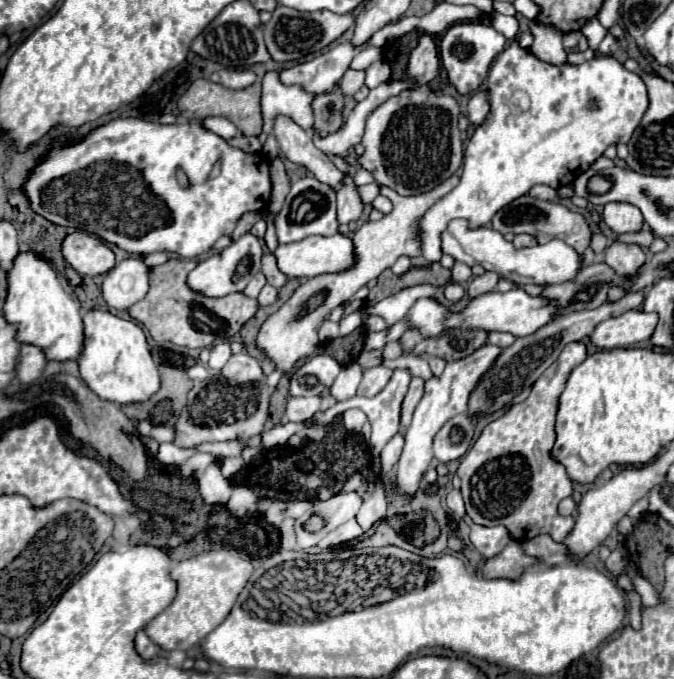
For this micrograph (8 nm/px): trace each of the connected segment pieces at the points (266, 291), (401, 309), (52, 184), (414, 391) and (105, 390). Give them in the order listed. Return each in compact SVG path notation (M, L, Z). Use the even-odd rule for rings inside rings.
M264 286L262 290L260 290L260 294L258 294L258 304L260 306L268 306L268 304L274 304L274 300L276 300L276 294L278 294L278 290L274 288L274 286Z
M416 284L416 286L410 286L410 288L404 288L384 300L380 300L378 304L370 306L370 304L364 304L360 308L360 312L364 316L370 316L370 314L378 314L378 316L384 316L388 326L392 326L394 322L398 322L408 310L410 306L420 300L420 298L426 298L426 296L434 296L438 290L438 286L432 286L432 284Z
M114 118L94 130L90 130L82 140L74 140L72 134L62 134L62 136L56 136L52 140L52 146L50 150L40 156L38 164L28 172L24 184L20 186L22 194L26 196L32 212L44 216L46 220L50 220L52 224L58 224L58 226L64 226L64 228L74 228L74 230L84 230L88 234L94 234L110 244L116 244L118 248L126 250L128 254L134 254L134 256L148 256L152 252L174 252L182 258L196 258L200 254L206 254L214 242L220 238L220 236L230 236L236 228L236 222L240 220L240 216L244 212L262 212L266 210L266 206L270 204L270 190L272 190L272 180L270 180L270 162L264 154L252 154L252 152L244 152L240 148L232 148L228 146L228 142L220 136L216 136L214 132L208 132L200 126L198 120L194 122L184 122L184 124L172 124L172 126L164 126L164 124L154 124L154 122L148 122L148 120L142 120L142 118ZM182 168L182 172L186 174L188 178L188 186L182 188L178 184L178 176L176 176L176 170Z
M412 378L410 382L410 388L402 400L402 416L400 416L400 424L404 428L410 426L410 420L412 420L412 412L416 408L416 404L420 402L422 398L422 386L424 386L424 380L422 378Z
M90 310L84 316L84 342L76 362L80 368L80 376L88 384L88 388L108 402L146 402L160 388L158 366L150 356L150 348L142 328L132 320L122 320L108 312Z

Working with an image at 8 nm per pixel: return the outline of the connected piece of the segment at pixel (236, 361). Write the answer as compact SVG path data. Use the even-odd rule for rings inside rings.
M240 352L234 354L226 366L222 368L222 374L234 382L234 384L242 384L242 382L256 382L258 378L262 378L262 368L260 364L248 354L248 352Z

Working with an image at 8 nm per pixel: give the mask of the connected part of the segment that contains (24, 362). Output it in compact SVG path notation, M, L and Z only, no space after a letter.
M24 344L22 354L18 358L18 382L30 384L38 380L44 374L44 368L48 364L46 352L40 346Z

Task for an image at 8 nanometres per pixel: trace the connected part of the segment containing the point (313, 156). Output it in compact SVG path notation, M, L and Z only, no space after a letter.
M278 118L278 122L274 124L274 136L280 150L290 162L308 168L322 184L328 184L336 192L342 188L344 174L326 158L324 152L314 146L306 130L302 130L290 118Z

